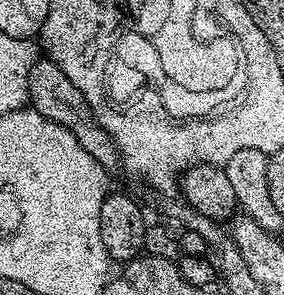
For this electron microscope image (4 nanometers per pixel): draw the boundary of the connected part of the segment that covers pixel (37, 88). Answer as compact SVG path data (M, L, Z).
M40 57L32 65L29 106L39 111L48 121L67 127L84 151L103 169L119 166L120 156L116 141L99 123L95 123L94 110L84 97L84 93L80 93L80 89L72 85L68 73L64 73L64 69L60 69L60 65L56 65L49 57Z

